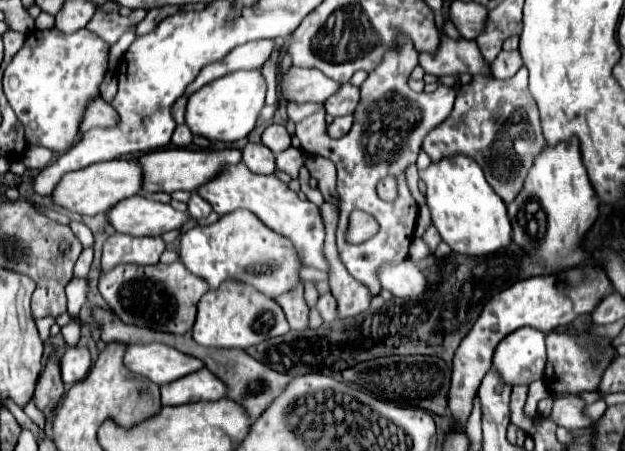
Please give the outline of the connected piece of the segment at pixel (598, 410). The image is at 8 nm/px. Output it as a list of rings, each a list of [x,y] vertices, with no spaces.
[[[600,398],[596,402],[587,405],[584,409],[584,414],[595,422],[603,416],[607,407],[605,400]]]

